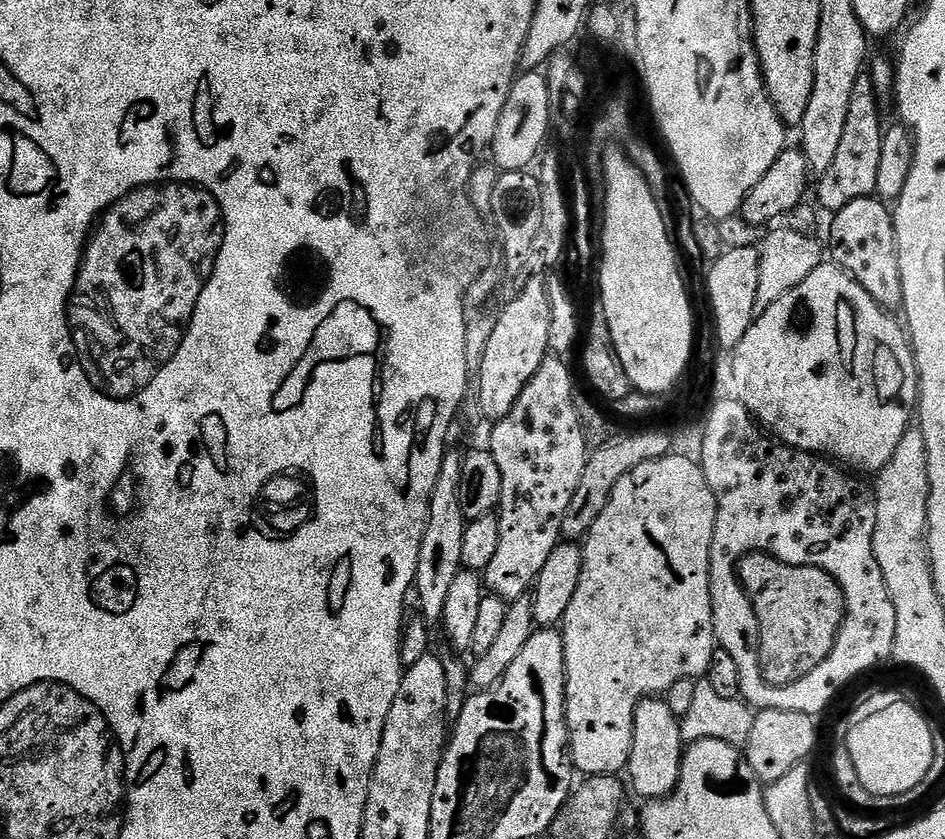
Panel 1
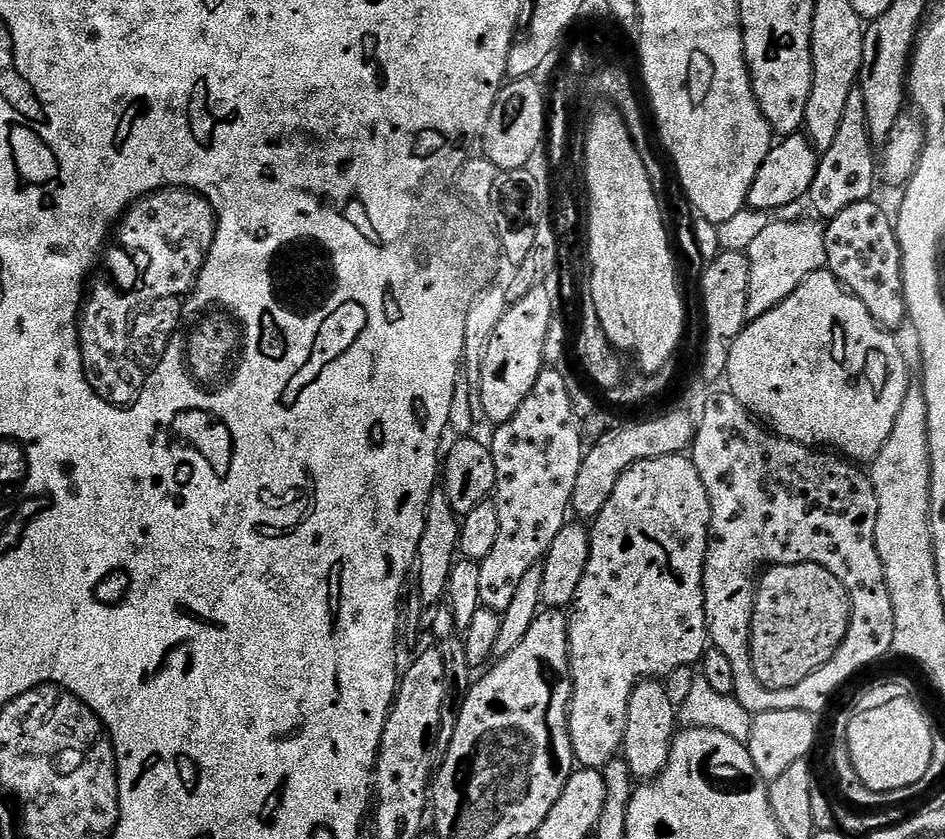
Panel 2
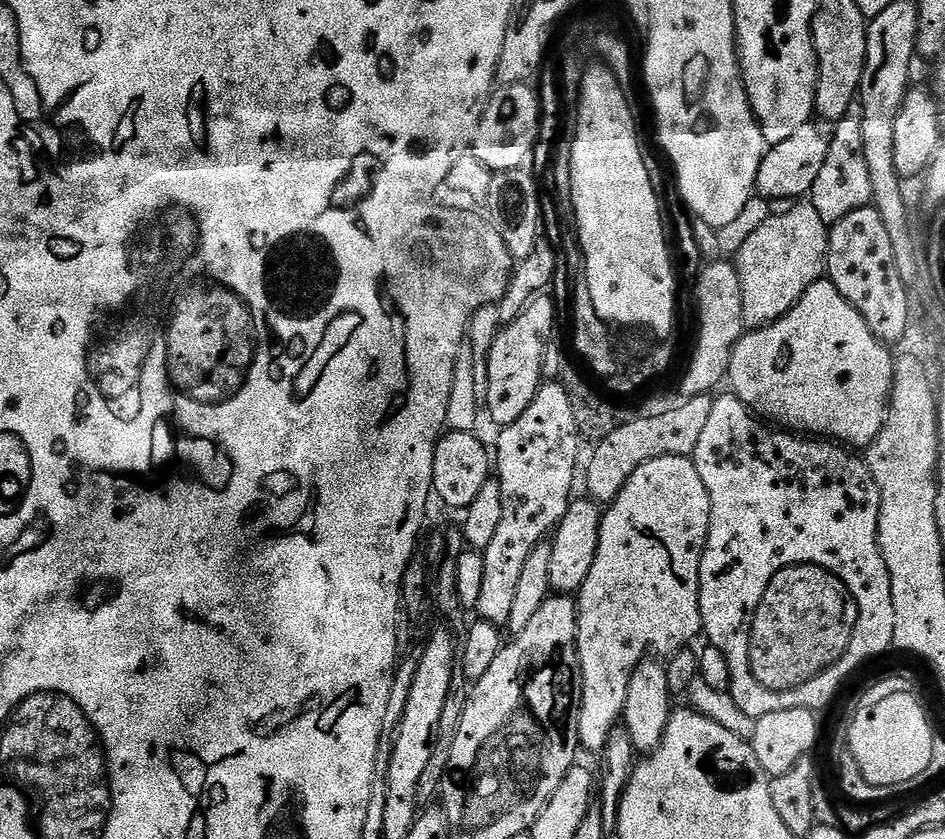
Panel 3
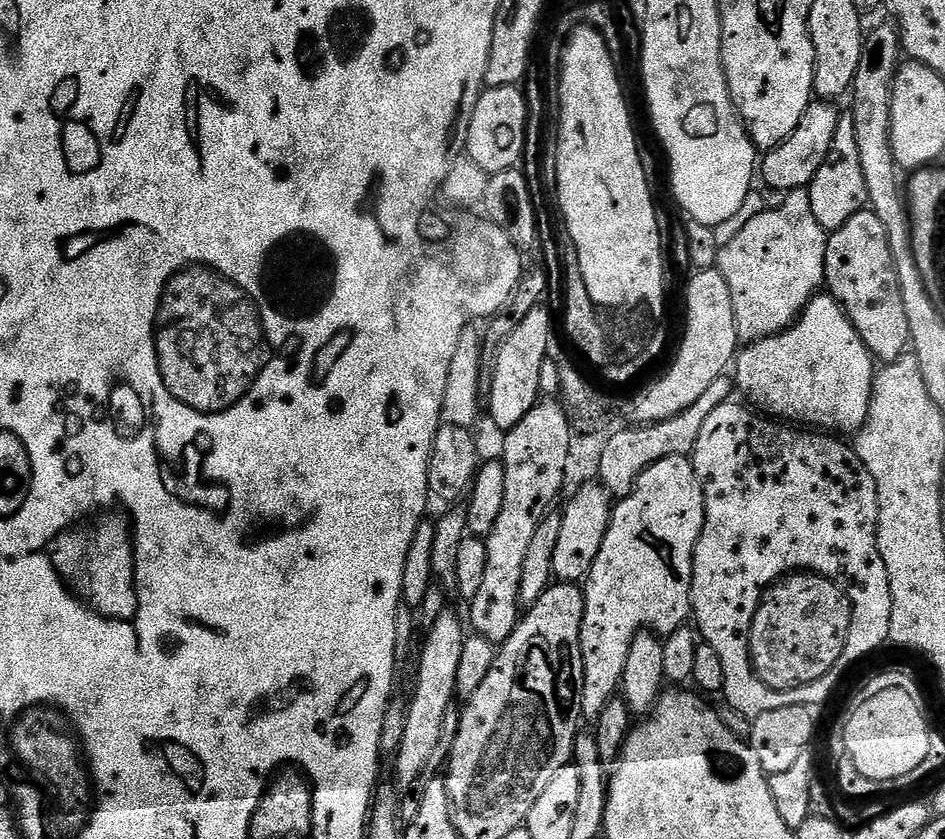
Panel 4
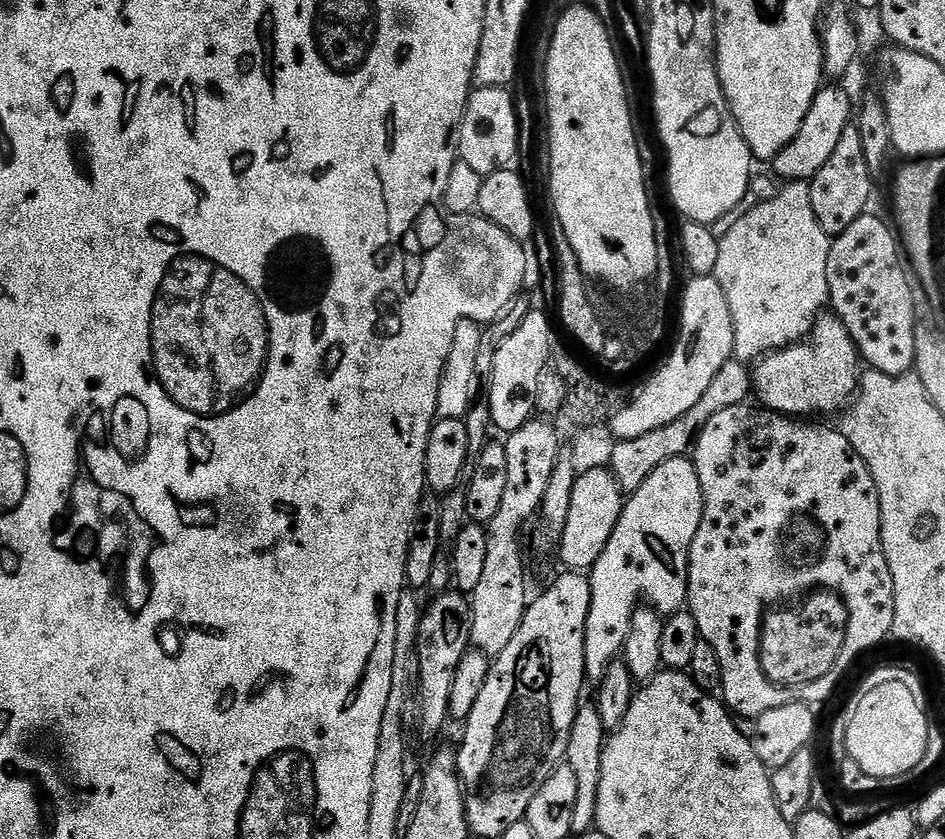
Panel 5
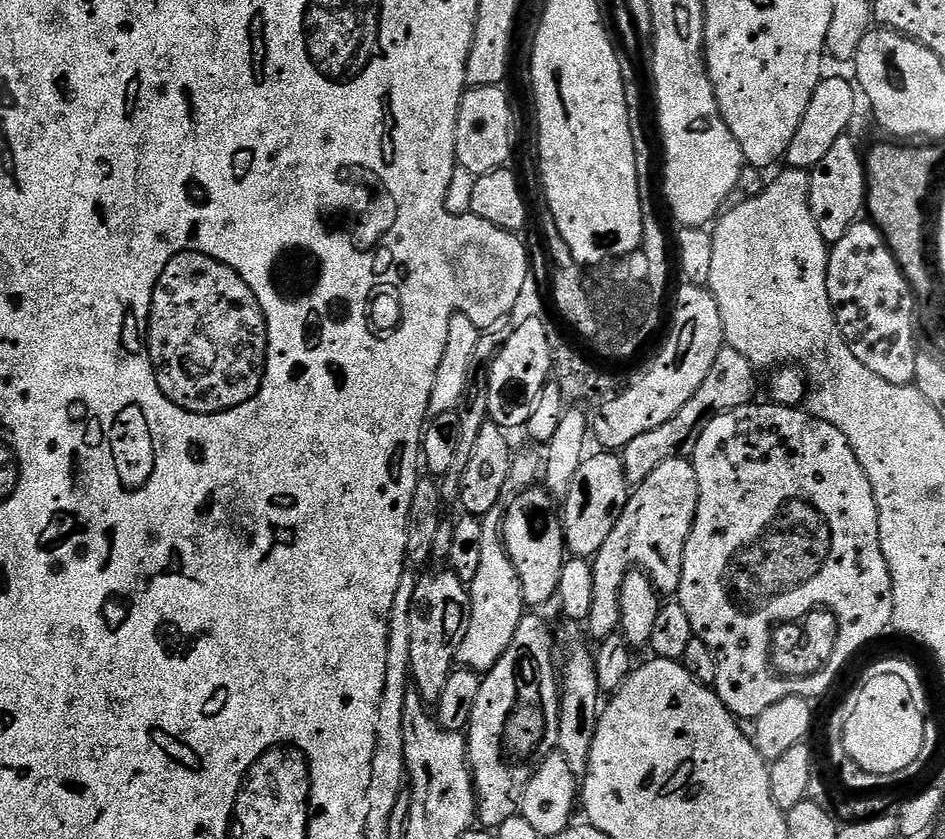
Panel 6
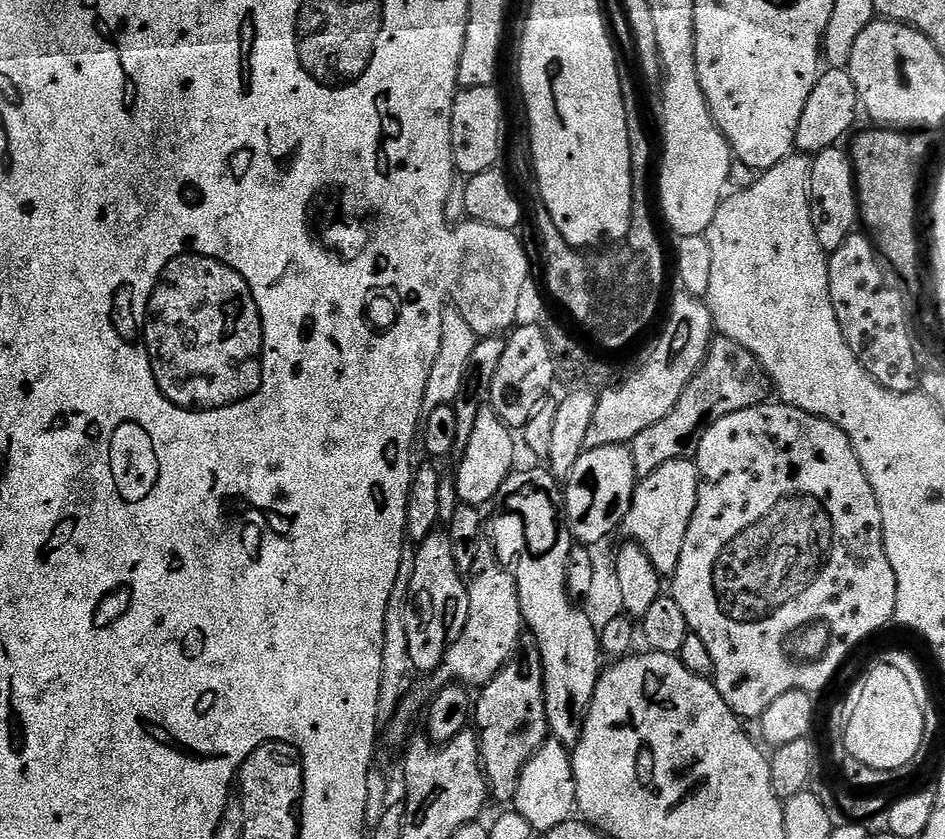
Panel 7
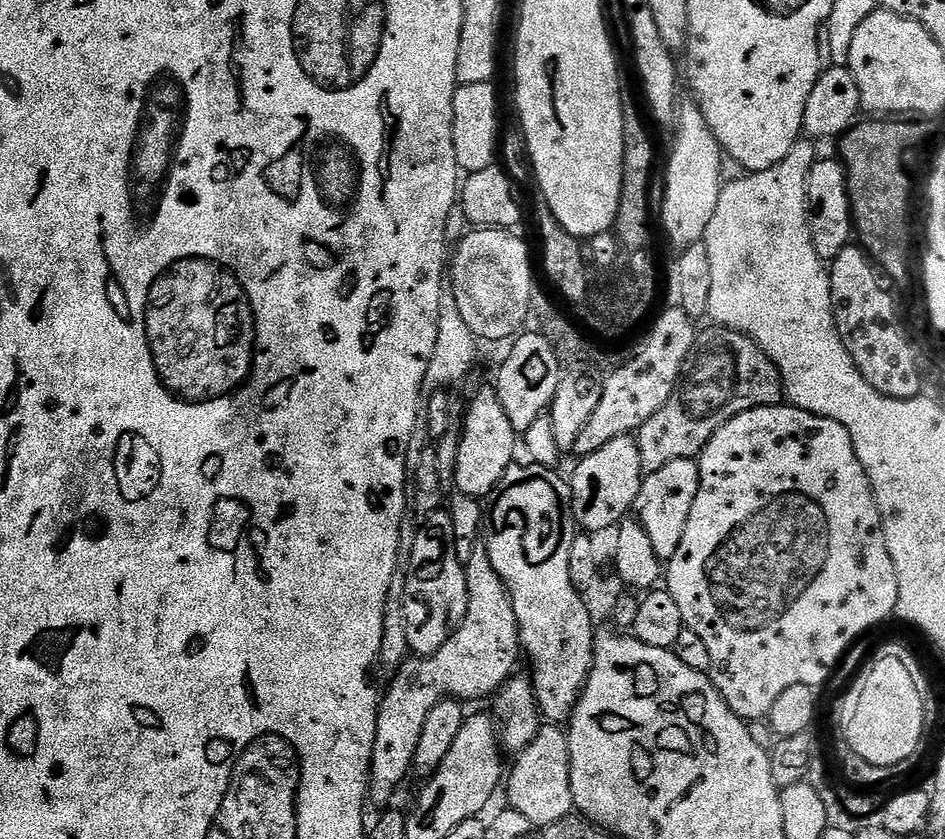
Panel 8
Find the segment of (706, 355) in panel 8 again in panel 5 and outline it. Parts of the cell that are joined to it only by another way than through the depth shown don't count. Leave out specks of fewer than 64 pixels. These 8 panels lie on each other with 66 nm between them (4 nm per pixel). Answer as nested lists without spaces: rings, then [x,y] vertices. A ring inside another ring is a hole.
[[[735,358],[728,360],[722,370],[718,370],[714,382],[706,389],[706,394],[702,394],[695,406],[686,410],[678,422],[670,422],[670,426],[661,426],[658,430],[650,430],[650,434],[642,434],[642,438],[633,440],[616,440],[614,443],[614,454],[610,471],[612,477],[620,484],[620,491],[625,494],[631,494],[658,470],[662,462],[670,462],[679,456],[687,457],[696,447],[696,439],[700,437],[700,432],[714,418],[714,414],[722,414],[722,410],[730,410],[734,406],[745,403],[753,391],[752,373],[747,363],[741,362]]]

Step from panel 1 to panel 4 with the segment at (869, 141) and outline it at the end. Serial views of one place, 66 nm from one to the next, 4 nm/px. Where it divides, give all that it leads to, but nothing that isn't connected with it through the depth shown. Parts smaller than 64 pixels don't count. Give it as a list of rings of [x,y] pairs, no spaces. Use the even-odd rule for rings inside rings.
[[[850,114],[841,115],[838,130],[834,130],[834,142],[830,142],[830,154],[822,162],[822,170],[814,174],[807,189],[810,198],[810,210],[818,218],[818,226],[831,234],[838,231],[854,214],[865,211],[868,204],[866,174],[862,174],[862,161],[858,155],[858,137],[854,130],[854,118]]]

